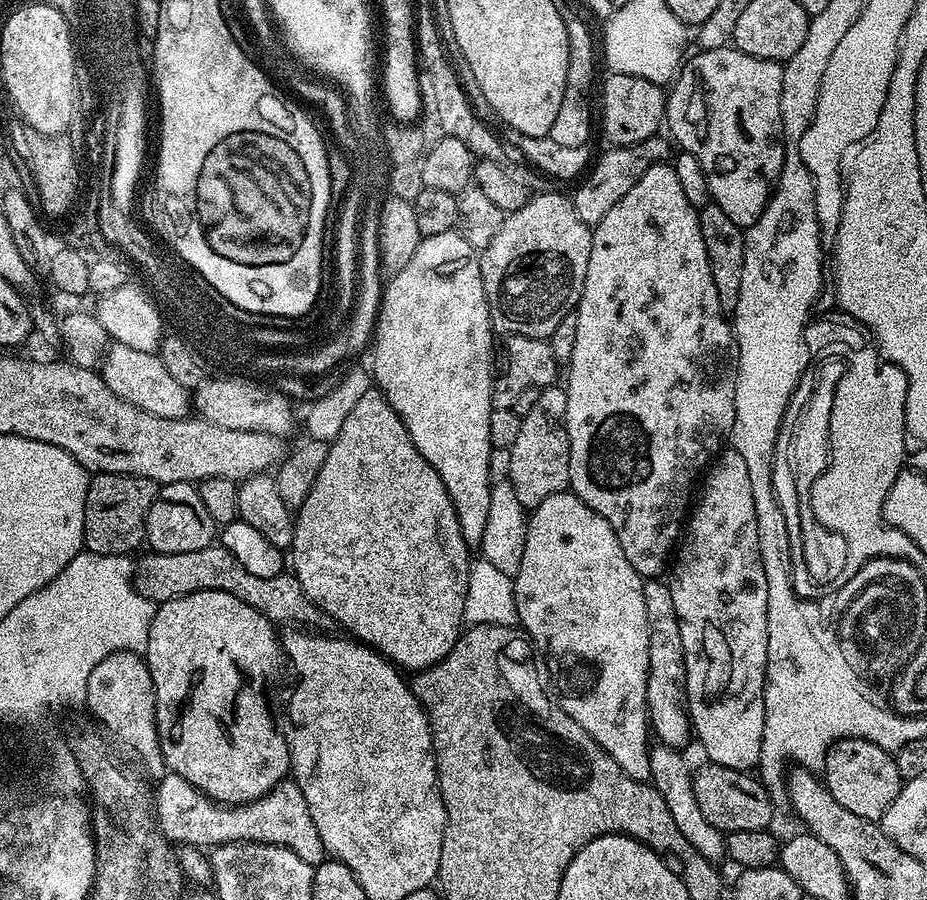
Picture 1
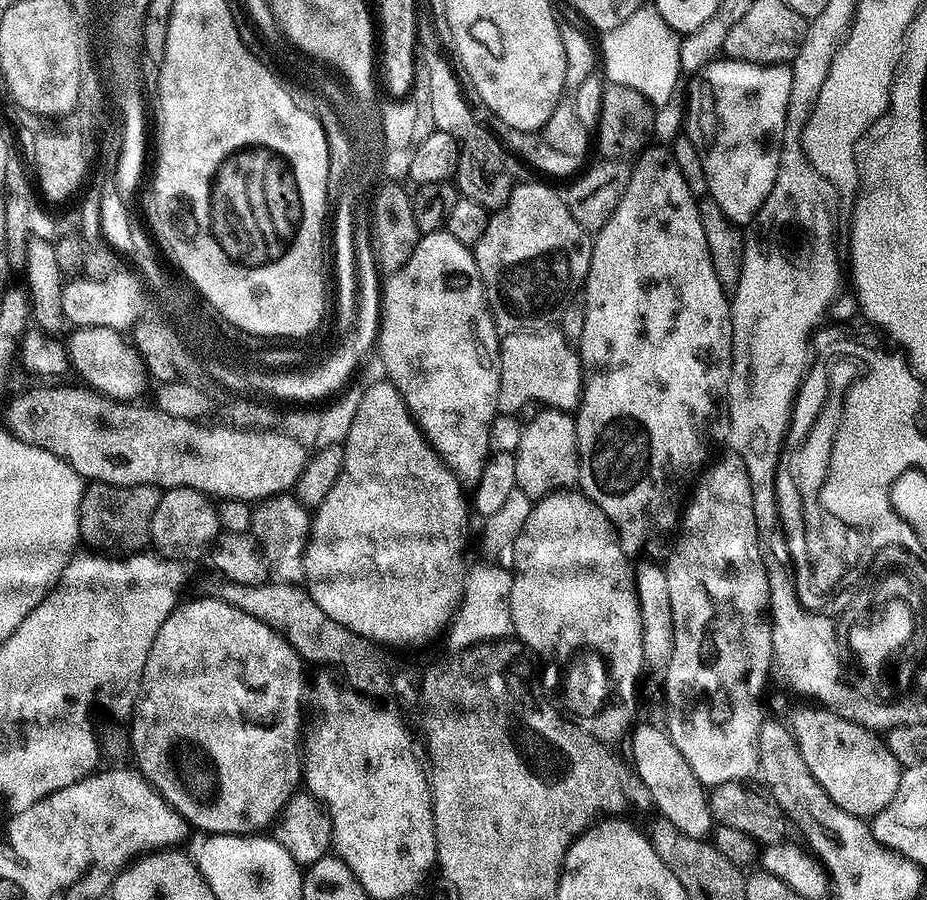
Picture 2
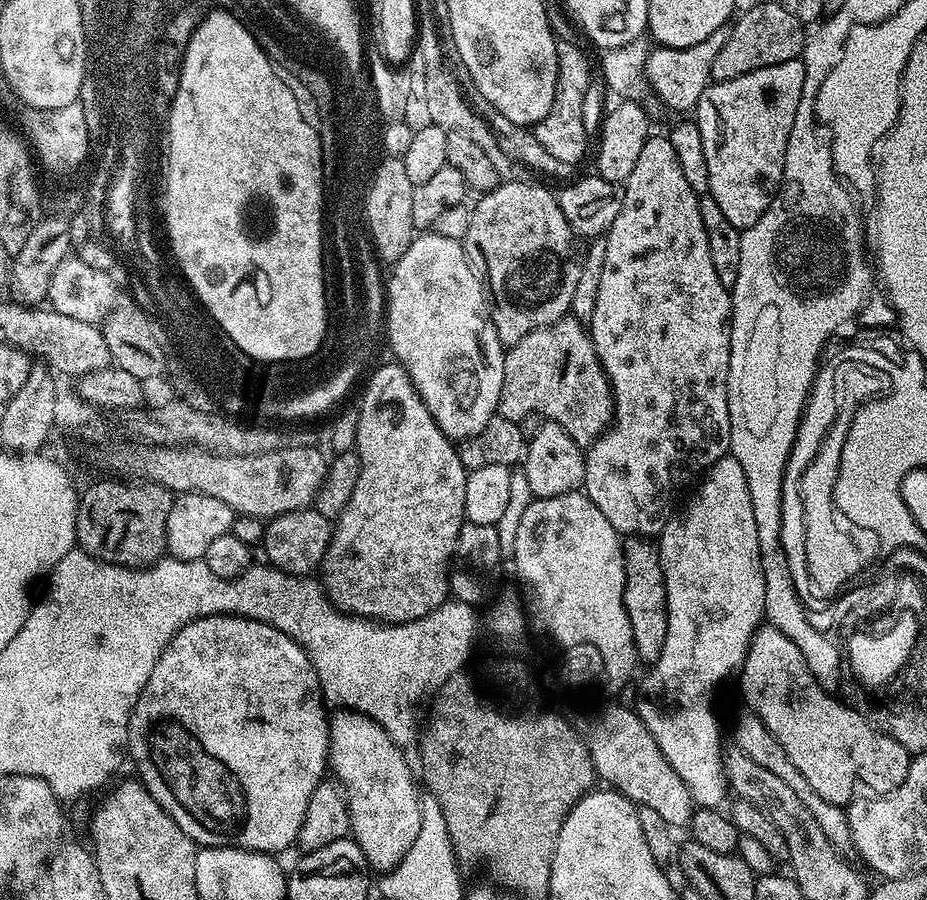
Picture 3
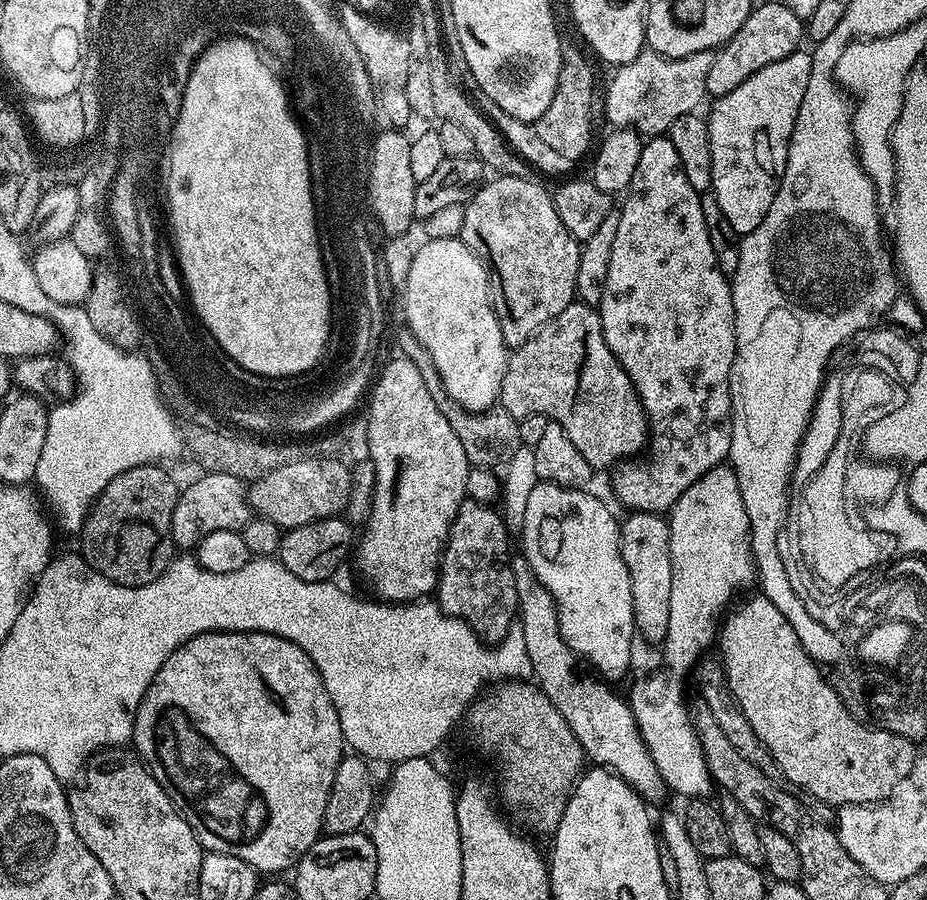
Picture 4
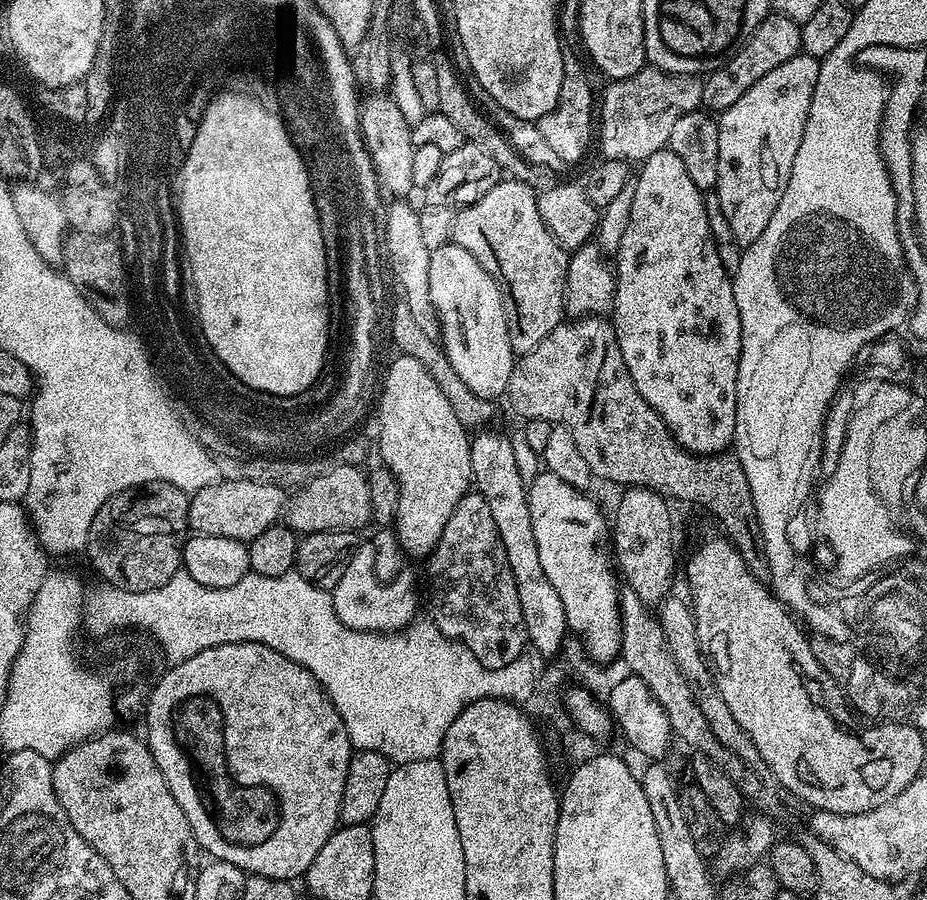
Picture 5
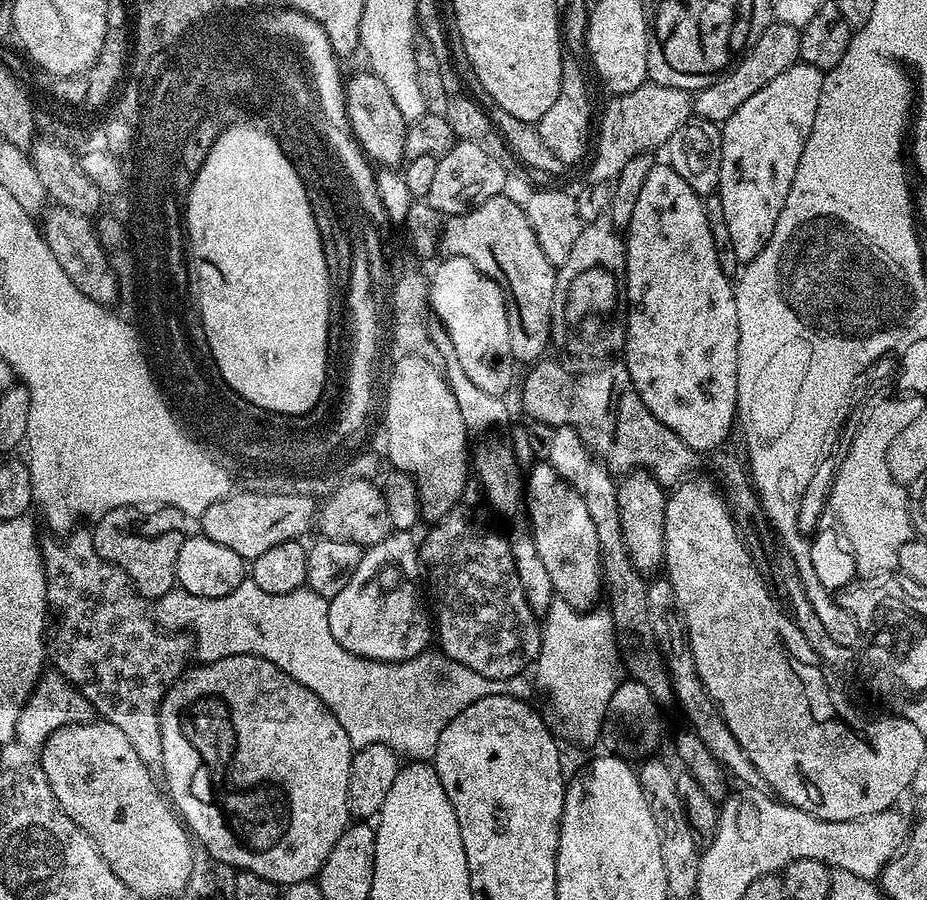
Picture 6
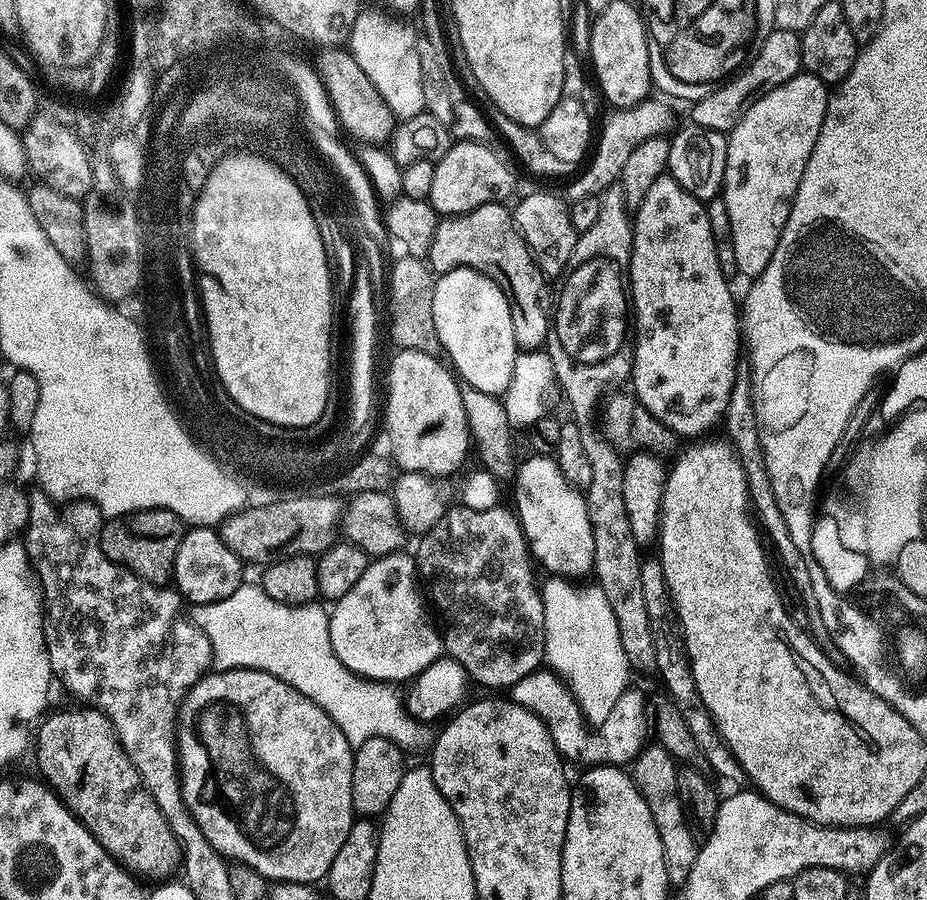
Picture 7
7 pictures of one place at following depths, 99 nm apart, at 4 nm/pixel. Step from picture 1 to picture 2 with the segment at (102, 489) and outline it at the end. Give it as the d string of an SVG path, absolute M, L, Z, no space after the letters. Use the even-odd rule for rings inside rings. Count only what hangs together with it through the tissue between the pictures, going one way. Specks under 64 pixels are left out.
M95 482L89 483L84 489L84 497L80 503L80 538L86 545L89 544L89 549L99 550L104 554L132 554L140 548L143 544L147 545L150 540L150 522L154 518L154 510L160 501L161 489L157 488L155 484L139 484L138 486L118 486L117 484L97 484Z

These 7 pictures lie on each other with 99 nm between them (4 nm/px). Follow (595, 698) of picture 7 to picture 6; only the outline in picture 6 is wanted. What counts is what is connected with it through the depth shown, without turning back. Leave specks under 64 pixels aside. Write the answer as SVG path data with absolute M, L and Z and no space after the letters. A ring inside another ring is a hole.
M556 598L542 620L540 652L536 655L534 669L548 700L552 703L552 716L556 719L555 731L561 741L569 740L580 748L588 748L600 736L600 727L605 727L608 703L614 694L622 672L618 667L618 645L612 616L607 610L581 610L571 608L566 601Z

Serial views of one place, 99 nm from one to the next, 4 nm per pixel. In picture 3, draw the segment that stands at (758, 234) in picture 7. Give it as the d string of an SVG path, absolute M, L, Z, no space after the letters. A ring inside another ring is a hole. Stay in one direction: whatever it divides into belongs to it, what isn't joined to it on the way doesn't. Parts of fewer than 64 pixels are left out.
M797 58L742 74L738 78L730 78L726 82L709 83L696 104L694 119L702 134L702 146L706 149L706 170L710 170L708 195L714 198L714 202L718 202L722 214L726 214L726 218L730 218L736 228L752 228L762 218L762 214L766 214L781 191L788 139L794 136L794 113L800 109L801 100L805 99L804 84L808 83L804 61Z

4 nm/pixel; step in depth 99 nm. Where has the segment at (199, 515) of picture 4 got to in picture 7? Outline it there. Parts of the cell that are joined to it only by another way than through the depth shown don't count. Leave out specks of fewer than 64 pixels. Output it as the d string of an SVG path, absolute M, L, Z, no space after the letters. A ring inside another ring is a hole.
M328 496L290 498L261 508L247 508L225 520L218 531L226 546L230 546L241 561L269 566L277 561L287 561L289 557L319 557L321 552L337 543L341 528L341 497Z

